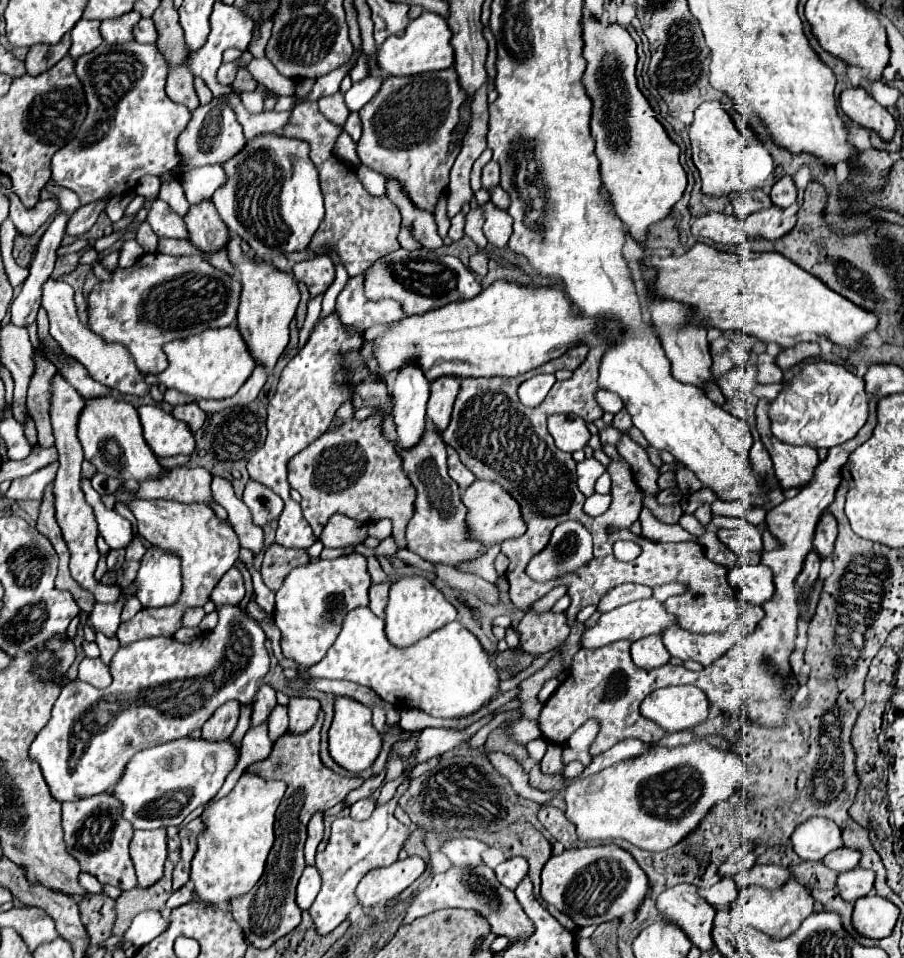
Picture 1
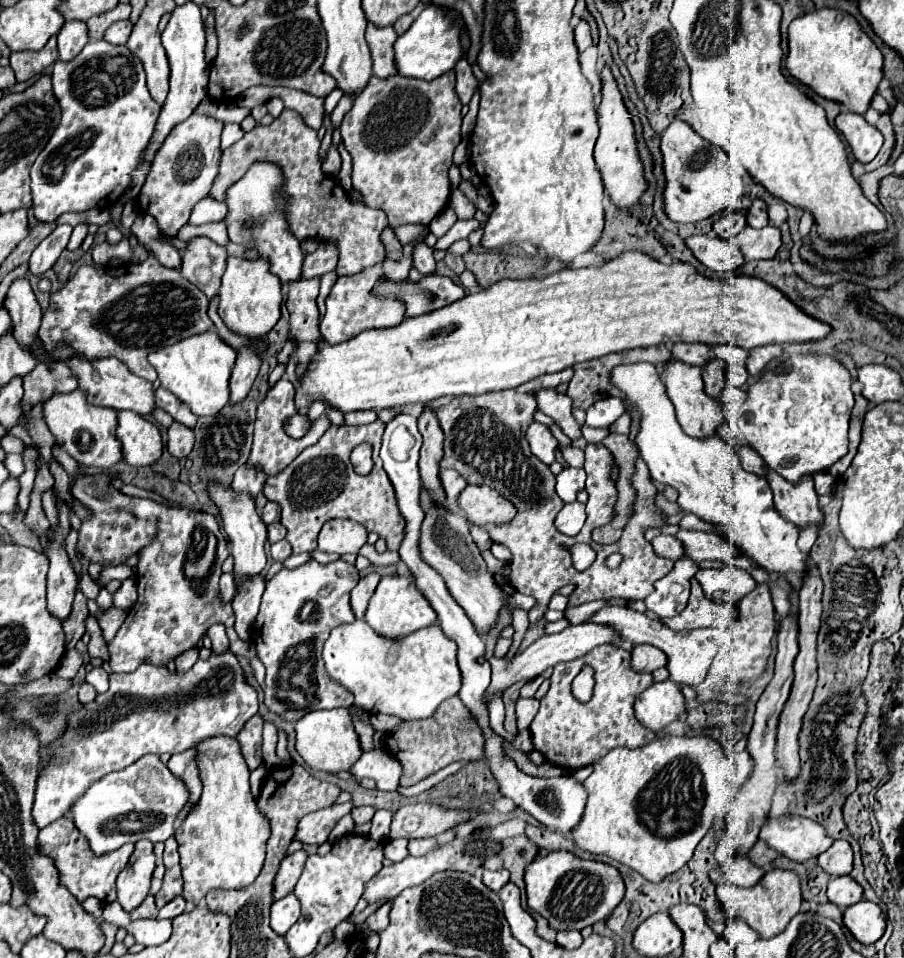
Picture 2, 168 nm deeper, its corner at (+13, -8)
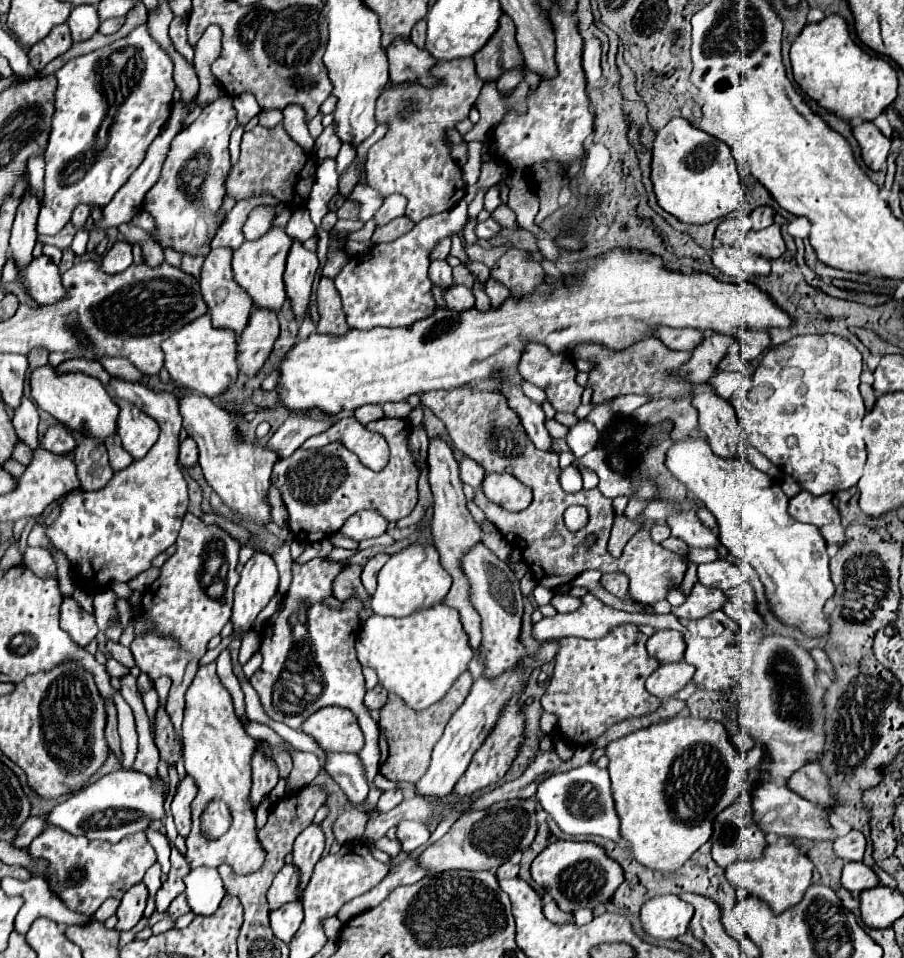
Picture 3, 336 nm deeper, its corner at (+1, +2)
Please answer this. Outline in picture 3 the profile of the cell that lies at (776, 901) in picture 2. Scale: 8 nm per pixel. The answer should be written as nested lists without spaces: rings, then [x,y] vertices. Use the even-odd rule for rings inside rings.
[[[780,837],[776,845],[768,845],[768,849],[764,851],[762,859],[758,859],[758,861],[742,859],[742,861],[732,863],[726,869],[726,879],[734,887],[744,889],[748,895],[762,899],[764,903],[770,905],[770,909],[776,915],[780,915],[786,909],[790,909],[790,907],[800,903],[804,893],[812,885],[812,873],[814,873],[812,861],[798,851],[798,847],[792,843],[792,839]]]

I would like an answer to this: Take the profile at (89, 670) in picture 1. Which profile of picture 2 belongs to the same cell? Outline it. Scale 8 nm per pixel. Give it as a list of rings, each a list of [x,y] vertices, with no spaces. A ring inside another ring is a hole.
[[[82,683],[80,685],[80,693],[78,693],[78,701],[80,703],[92,703],[96,699],[96,689],[90,683]]]

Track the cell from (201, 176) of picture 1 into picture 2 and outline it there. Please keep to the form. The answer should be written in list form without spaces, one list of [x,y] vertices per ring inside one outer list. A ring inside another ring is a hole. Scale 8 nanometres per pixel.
[[[204,197],[194,209],[192,209],[192,215],[190,215],[190,221],[192,225],[202,225],[202,223],[210,223],[210,221],[222,221],[226,219],[226,213],[228,207],[224,203],[216,203],[214,199],[208,199]]]

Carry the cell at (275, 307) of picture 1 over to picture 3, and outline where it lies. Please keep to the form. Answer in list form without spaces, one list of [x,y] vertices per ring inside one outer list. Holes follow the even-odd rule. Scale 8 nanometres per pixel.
[[[272,227],[258,241],[244,241],[240,245],[240,249],[234,251],[234,257],[232,257],[234,281],[252,297],[252,305],[254,307],[272,309],[276,313],[282,309],[282,305],[286,301],[286,289],[284,289],[282,273],[284,273],[286,255],[288,255],[290,245],[292,245],[292,237],[288,237],[284,233],[284,229]]]

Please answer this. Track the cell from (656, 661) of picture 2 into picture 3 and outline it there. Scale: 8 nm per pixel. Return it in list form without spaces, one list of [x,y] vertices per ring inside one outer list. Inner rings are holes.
[[[656,631],[648,643],[648,653],[652,657],[656,657],[658,661],[660,659],[676,659],[676,661],[682,661],[682,655],[684,655],[684,639],[680,633],[676,631]]]

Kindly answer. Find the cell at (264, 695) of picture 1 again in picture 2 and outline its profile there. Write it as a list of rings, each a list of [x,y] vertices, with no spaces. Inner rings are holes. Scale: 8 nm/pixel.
[[[254,715],[248,721],[248,727],[244,727],[244,731],[240,731],[240,735],[236,737],[242,749],[242,755],[248,763],[248,769],[254,771],[258,769],[264,759],[262,759],[262,719],[260,715]]]

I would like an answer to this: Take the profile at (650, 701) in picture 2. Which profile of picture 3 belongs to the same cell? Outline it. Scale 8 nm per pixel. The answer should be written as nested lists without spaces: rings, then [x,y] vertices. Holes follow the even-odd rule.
[[[680,661],[680,663],[666,663],[660,669],[656,669],[648,679],[646,679],[646,689],[648,693],[656,695],[658,699],[666,701],[674,697],[688,681],[692,681],[692,665]]]

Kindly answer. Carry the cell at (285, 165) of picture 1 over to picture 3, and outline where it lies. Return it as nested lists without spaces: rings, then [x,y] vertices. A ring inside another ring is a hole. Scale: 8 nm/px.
[[[294,239],[290,253],[288,253],[288,261],[286,261],[284,285],[286,285],[286,295],[292,301],[298,321],[302,321],[308,309],[308,299],[312,293],[316,269],[318,269],[316,253],[310,253],[308,249],[304,249],[302,241]]]

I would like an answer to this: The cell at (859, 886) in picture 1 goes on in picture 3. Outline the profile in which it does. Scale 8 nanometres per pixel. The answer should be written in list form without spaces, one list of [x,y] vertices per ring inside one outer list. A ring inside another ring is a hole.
[[[858,861],[858,863],[846,863],[844,869],[842,869],[842,887],[848,889],[852,895],[858,895],[864,889],[878,887],[878,877],[862,861]]]

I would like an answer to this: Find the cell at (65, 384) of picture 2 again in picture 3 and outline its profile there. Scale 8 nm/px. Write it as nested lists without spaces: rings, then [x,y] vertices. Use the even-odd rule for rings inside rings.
[[[68,359],[64,363],[60,363],[56,367],[58,373],[70,373],[70,371],[80,371],[80,373],[86,373],[86,375],[92,375],[96,379],[100,379],[102,383],[106,383],[110,379],[108,371],[98,363],[98,361],[92,361],[92,359]]]

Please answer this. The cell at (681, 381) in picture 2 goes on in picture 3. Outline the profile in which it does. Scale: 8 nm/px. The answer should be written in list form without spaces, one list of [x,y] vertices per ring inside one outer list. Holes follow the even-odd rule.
[[[696,383],[692,405],[698,411],[698,429],[708,437],[712,451],[720,457],[738,455],[740,427],[732,403],[718,397],[710,383]]]

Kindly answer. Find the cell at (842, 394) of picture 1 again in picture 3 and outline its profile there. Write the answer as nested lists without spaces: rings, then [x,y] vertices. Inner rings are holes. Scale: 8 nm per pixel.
[[[804,335],[804,337],[794,337],[794,339],[790,339],[790,341],[786,341],[786,343],[778,345],[778,347],[772,347],[772,349],[764,355],[764,359],[760,361],[756,373],[752,375],[752,389],[750,389],[750,393],[748,393],[748,399],[750,399],[750,405],[748,405],[748,407],[752,407],[752,409],[746,411],[746,413],[740,413],[740,415],[738,415],[738,421],[740,421],[740,425],[744,427],[744,431],[748,433],[750,443],[752,443],[762,455],[766,455],[780,471],[792,475],[792,477],[800,483],[802,489],[810,491],[812,495],[836,493],[836,491],[840,491],[840,489],[848,489],[848,487],[852,487],[852,485],[858,483],[858,479],[862,477],[864,463],[866,463],[864,439],[862,439],[860,435],[856,435],[856,431],[860,429],[860,423],[862,423],[862,419],[864,419],[864,401],[862,401],[860,389],[858,389],[858,385],[860,385],[860,373],[862,373],[862,355],[860,355],[860,351],[858,351],[852,343],[848,343],[846,339],[842,339],[842,337],[838,337],[838,335]]]

